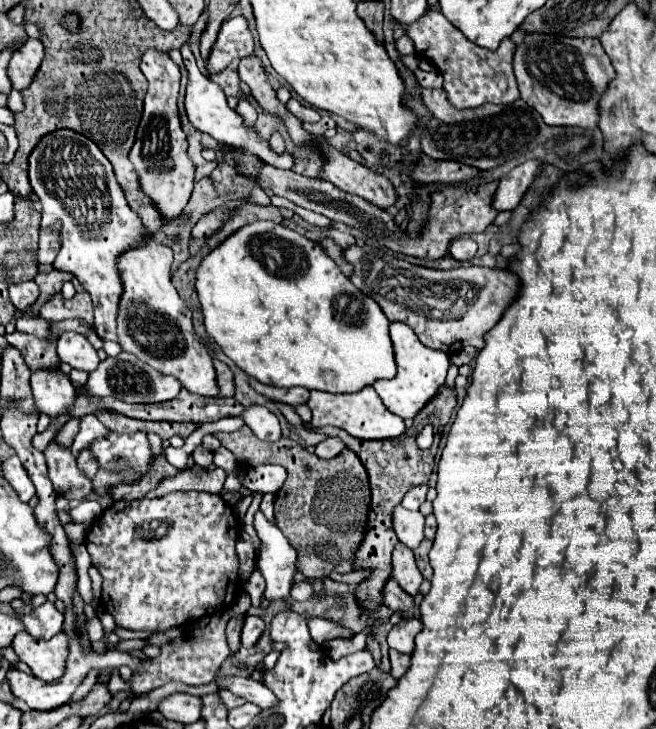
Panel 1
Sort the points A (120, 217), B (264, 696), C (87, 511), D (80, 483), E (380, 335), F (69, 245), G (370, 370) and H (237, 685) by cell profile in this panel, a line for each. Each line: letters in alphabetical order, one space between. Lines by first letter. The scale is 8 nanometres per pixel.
A F
B H
C
D
E G

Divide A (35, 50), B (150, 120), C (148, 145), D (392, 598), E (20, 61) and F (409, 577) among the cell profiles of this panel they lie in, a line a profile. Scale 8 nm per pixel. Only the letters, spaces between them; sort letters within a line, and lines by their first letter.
A E
B C
D
F

